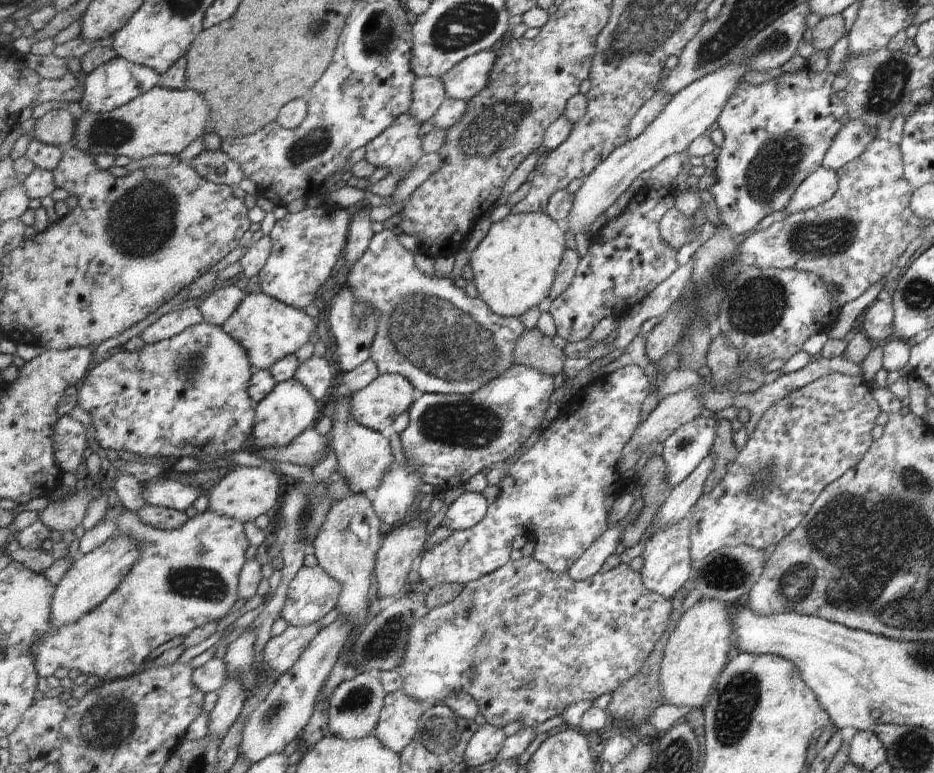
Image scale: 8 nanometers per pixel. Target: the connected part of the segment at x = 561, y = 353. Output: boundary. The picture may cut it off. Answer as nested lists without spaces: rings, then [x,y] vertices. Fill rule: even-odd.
[[[537,328],[521,334],[515,346],[516,364],[537,368],[549,376],[555,377],[563,373],[561,370],[565,359],[567,359],[565,350],[555,347],[553,340]]]

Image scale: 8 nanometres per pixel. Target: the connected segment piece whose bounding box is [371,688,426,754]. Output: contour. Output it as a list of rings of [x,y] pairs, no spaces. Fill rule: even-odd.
[[[401,688],[389,693],[384,704],[380,722],[371,736],[375,736],[385,747],[401,754],[420,730],[425,703],[410,697]]]

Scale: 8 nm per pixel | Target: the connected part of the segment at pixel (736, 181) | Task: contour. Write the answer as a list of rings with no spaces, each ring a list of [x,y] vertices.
[[[808,66],[793,74],[782,73],[777,78],[762,84],[741,82],[737,90],[727,98],[716,122],[723,133],[723,143],[715,158],[713,186],[707,190],[716,205],[719,220],[723,226],[736,235],[749,234],[758,228],[767,214],[778,213],[787,206],[793,190],[807,177],[820,168],[821,160],[833,138],[849,122],[844,103],[831,88],[836,74],[829,70],[814,72]]]

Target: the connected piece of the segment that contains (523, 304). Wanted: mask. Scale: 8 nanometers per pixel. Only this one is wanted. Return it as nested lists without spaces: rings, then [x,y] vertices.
[[[511,212],[492,224],[490,231],[470,254],[469,265],[479,297],[495,314],[505,318],[519,318],[530,308],[539,309],[553,290],[567,250],[565,244],[565,229],[549,214]]]

